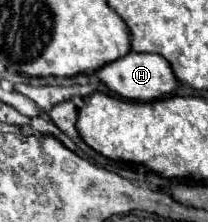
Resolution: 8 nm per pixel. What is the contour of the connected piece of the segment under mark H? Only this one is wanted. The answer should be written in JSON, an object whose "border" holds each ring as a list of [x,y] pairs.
{"border":[[[127,53],[125,57],[119,57],[107,65],[103,65],[99,71],[95,71],[95,77],[99,77],[113,93],[125,99],[133,101],[153,101],[163,95],[169,95],[179,83],[173,75],[173,69],[161,55],[153,53]]]}

